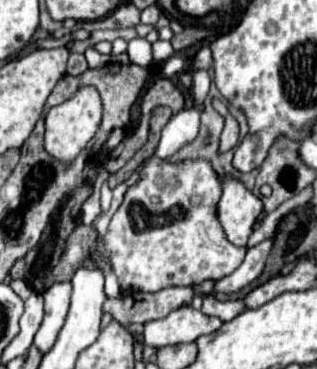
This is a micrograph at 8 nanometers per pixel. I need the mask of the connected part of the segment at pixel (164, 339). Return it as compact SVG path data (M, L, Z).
M182 306L162 320L148 322L144 326L144 344L162 348L168 344L194 342L202 334L212 334L222 324L219 318L206 316L190 306Z

